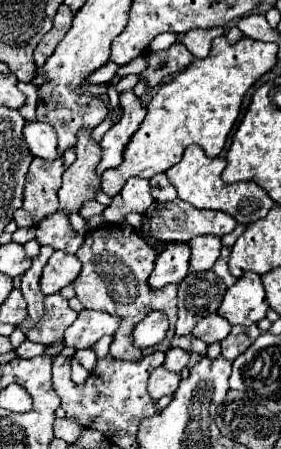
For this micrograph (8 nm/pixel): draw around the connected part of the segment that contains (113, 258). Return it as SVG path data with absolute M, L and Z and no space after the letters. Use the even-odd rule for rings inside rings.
M106 225L106 227L94 229L94 231L86 233L84 239L86 241L84 241L82 249L78 249L78 253L76 253L76 257L82 261L82 273L78 275L78 281L74 283L74 289L76 289L76 297L80 299L80 303L86 309L106 311L106 313L118 315L122 319L120 327L118 327L118 331L114 335L114 341L110 345L110 355L114 359L134 361L134 359L140 359L146 353L168 351L168 345L170 345L170 341L174 337L174 323L178 318L178 285L166 285L164 289L152 289L148 285L148 277L150 277L150 273L154 269L154 263L156 263L156 257L158 257L154 247L150 247L136 233L132 233L128 237L122 235L122 229L116 227L116 225ZM150 311L166 313L166 317L170 321L170 329L168 329L164 341L154 345L152 349L134 349L132 329Z

